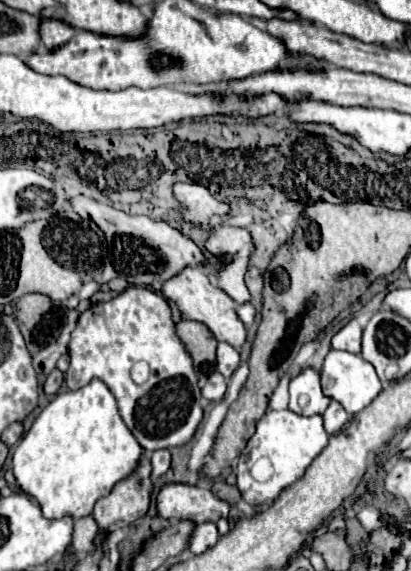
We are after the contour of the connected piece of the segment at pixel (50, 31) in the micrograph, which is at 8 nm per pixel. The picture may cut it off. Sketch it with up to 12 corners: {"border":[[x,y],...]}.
{"border":[[40,16],[44,50],[66,44],[76,28],[64,20]]}

